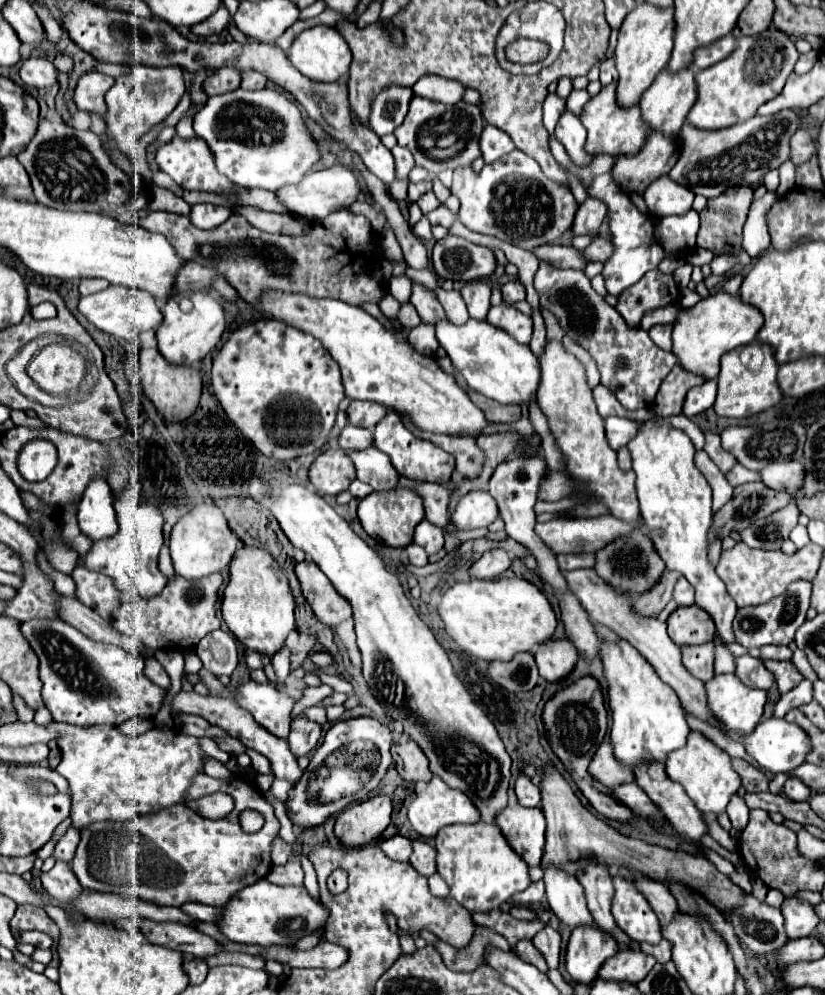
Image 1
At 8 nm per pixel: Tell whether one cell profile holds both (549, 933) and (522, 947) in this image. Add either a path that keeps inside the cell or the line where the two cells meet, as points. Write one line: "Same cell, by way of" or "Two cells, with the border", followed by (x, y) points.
Two cells, with the border (531, 939), (531, 941), (534, 943), (534, 946), (543, 954), (543, 957), (546, 959), (549, 968)

